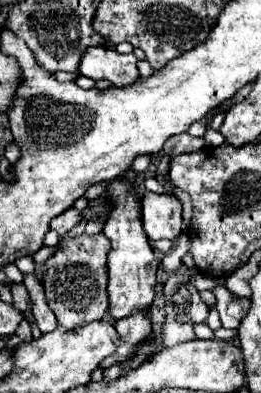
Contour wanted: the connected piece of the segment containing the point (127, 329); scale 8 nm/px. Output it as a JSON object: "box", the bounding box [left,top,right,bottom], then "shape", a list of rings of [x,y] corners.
{"box":[101,312,151,368],"shape":[[[149,312],[145,314],[131,314],[129,318],[121,318],[115,322],[115,330],[119,334],[119,340],[113,340],[113,344],[117,346],[115,354],[111,354],[107,360],[103,360],[101,368],[109,368],[113,364],[121,364],[123,358],[141,342],[151,334],[151,320],[149,320]]]}

